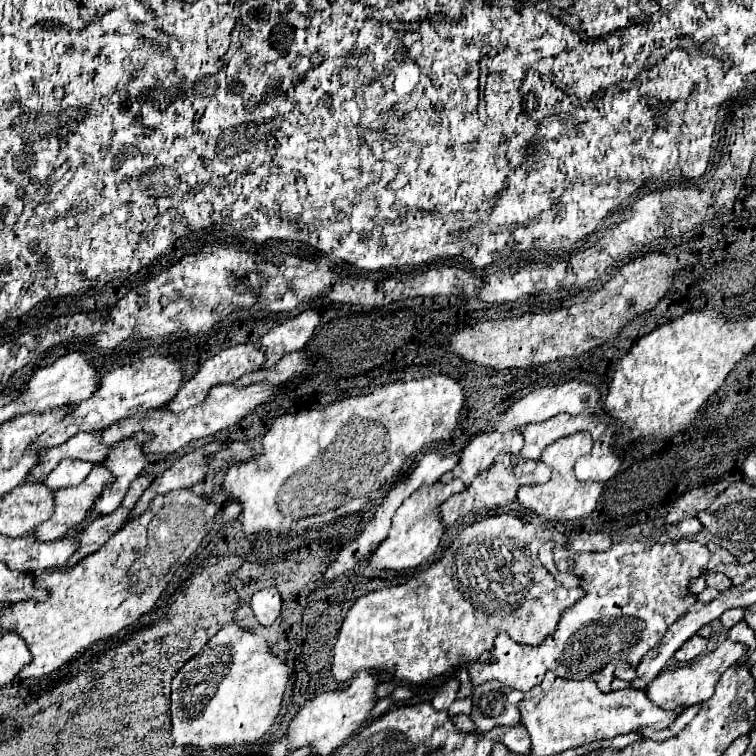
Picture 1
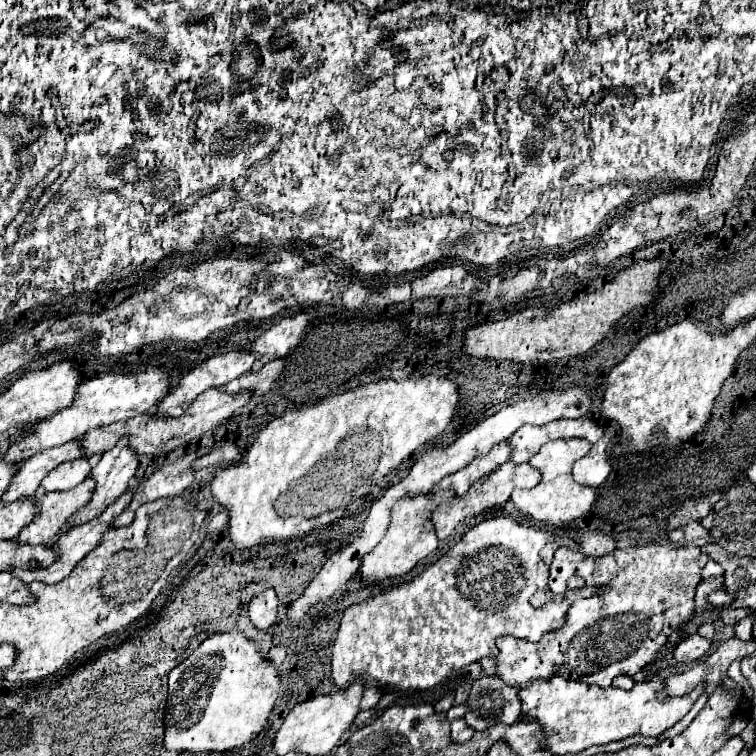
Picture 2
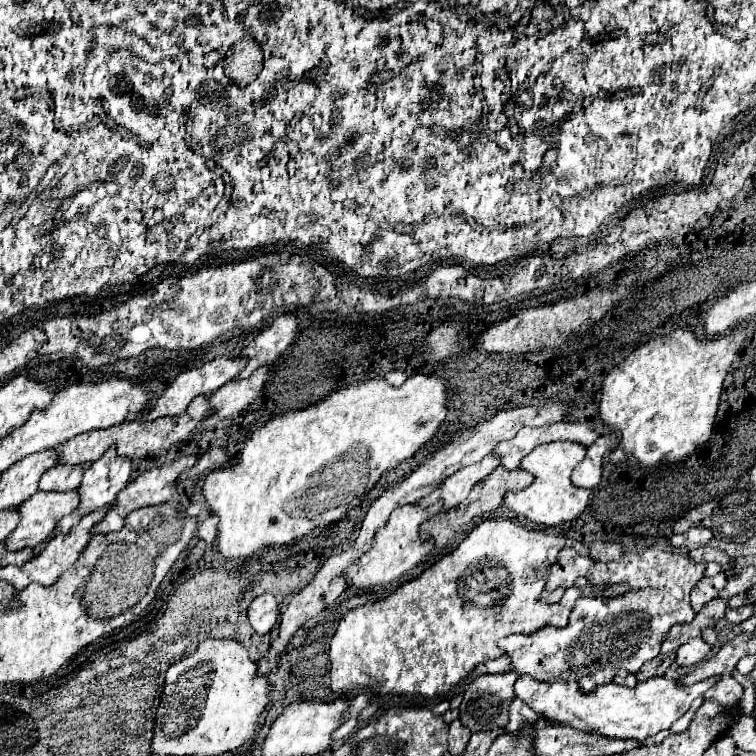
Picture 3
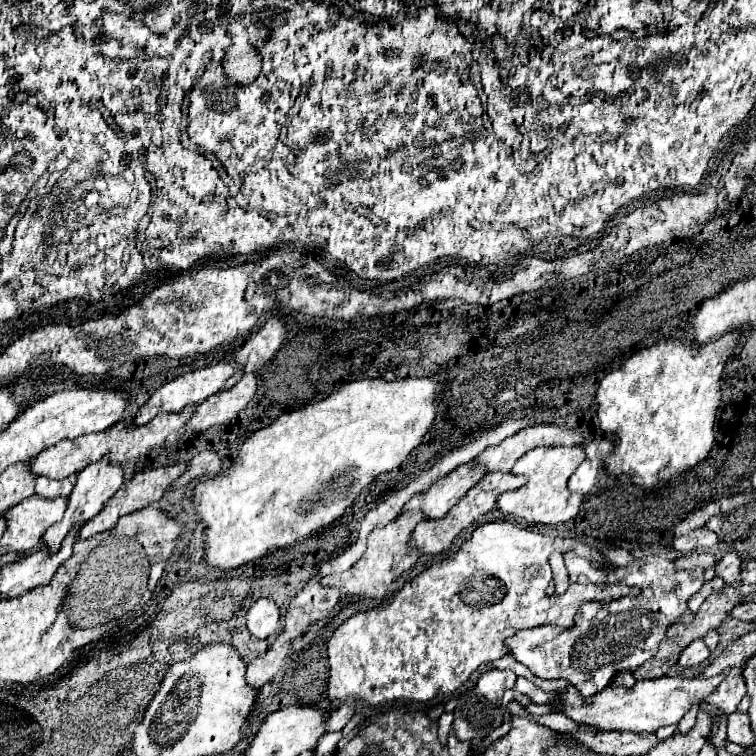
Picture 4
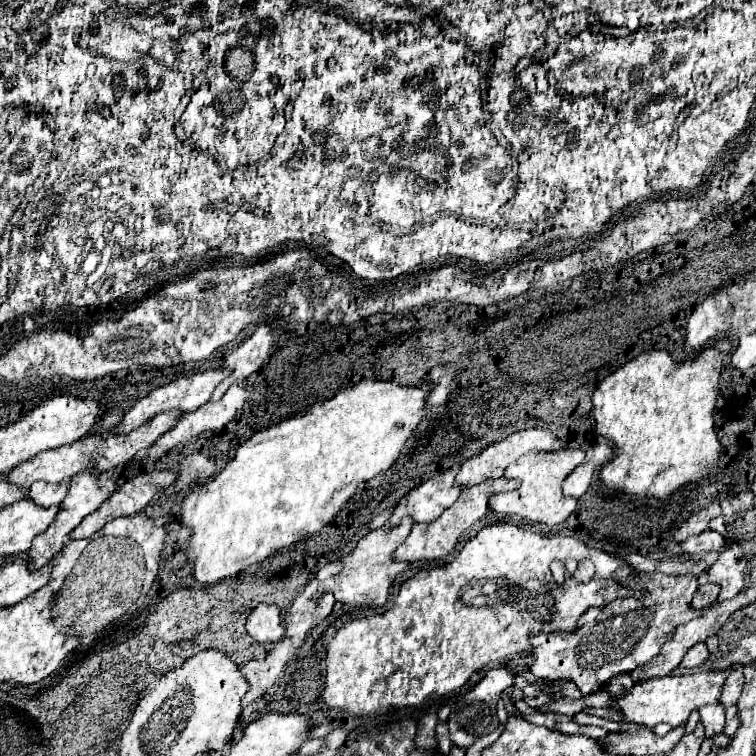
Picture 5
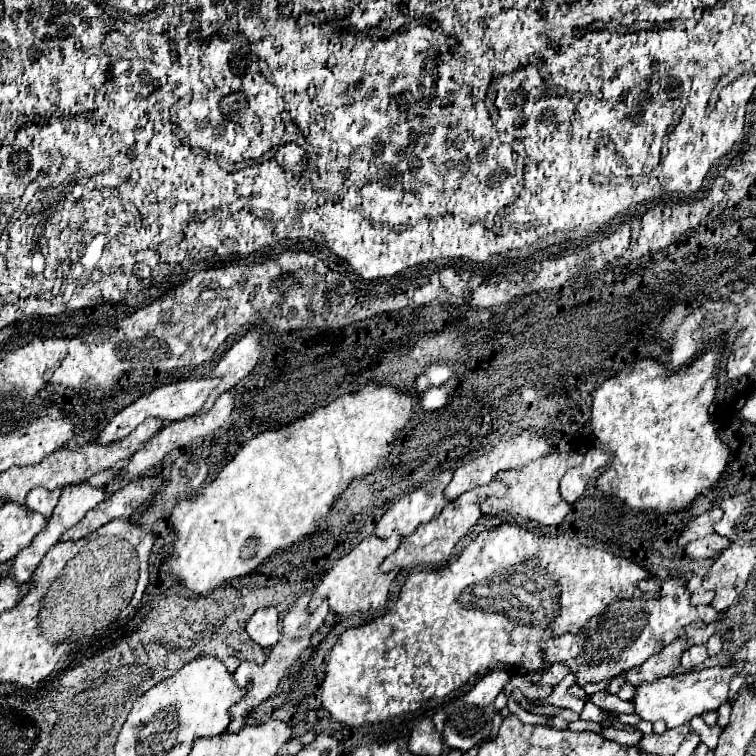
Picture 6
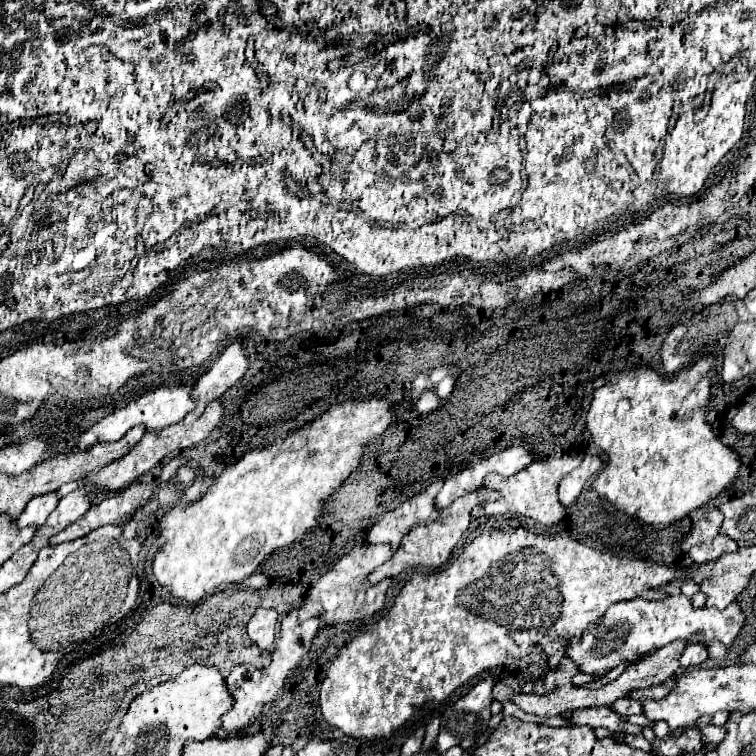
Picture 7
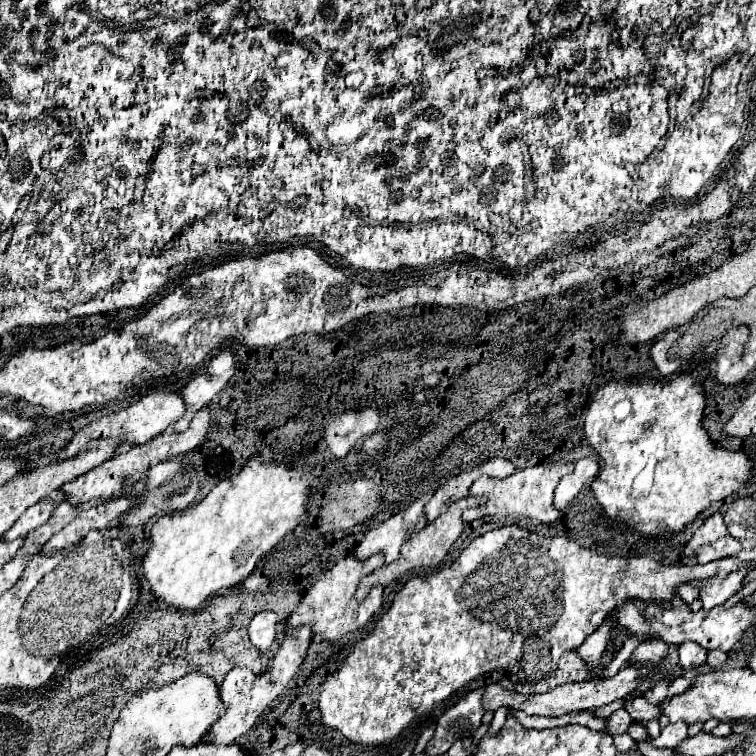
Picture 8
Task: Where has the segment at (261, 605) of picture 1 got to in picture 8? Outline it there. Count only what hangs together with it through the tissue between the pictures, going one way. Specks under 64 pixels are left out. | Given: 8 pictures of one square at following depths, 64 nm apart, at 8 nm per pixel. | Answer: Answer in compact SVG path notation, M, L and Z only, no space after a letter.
M264 610L264 612L258 612L248 626L250 642L262 652L266 652L276 638L276 622L278 622L278 616L270 610Z

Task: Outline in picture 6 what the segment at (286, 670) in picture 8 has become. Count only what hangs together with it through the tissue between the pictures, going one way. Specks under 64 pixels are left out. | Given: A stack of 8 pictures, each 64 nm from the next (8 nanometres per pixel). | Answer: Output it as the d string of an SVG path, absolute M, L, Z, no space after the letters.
M306 592L306 594L296 602L296 606L284 616L284 620L282 620L282 638L280 638L280 642L268 652L266 662L264 662L264 664L244 662L244 664L240 664L238 670L234 672L236 682L246 688L246 696L232 706L232 718L238 718L238 716L242 716L242 714L246 714L246 712L256 710L264 700L270 698L270 694L276 692L278 682L280 682L280 678L284 676L284 672L298 660L300 652L310 644L310 636L314 634L314 630L322 626L324 618L326 618L326 614L328 614L328 602L324 600L320 608L316 608L314 612L308 612L310 594L312 594L312 592Z

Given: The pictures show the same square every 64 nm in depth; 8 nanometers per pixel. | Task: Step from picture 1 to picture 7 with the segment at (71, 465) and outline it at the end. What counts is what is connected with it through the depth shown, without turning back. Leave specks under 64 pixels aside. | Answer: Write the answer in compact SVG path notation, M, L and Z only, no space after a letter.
M48 492L48 494L40 494L40 496L34 496L24 512L20 514L18 518L18 524L24 528L28 524L38 524L42 526L44 520L50 516L50 512L58 506L58 494L56 492Z

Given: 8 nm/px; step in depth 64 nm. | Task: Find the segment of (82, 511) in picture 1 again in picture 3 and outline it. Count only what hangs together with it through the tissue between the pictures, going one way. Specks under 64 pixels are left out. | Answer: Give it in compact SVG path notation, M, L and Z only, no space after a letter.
M78 490L70 492L36 492L24 504L20 504L20 524L8 536L6 546L12 550L42 546L62 516L76 510L80 504Z

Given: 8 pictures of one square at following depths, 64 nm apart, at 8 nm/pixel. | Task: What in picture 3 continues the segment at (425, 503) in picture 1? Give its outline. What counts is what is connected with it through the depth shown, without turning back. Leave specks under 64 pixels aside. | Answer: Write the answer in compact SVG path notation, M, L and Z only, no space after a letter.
M406 504L406 506L396 506L394 512L390 514L390 520L386 522L384 528L378 530L372 548L350 566L346 578L352 586L358 586L362 590L370 590L376 586L388 586L392 580L396 580L398 576L402 576L404 572L408 572L410 568L414 568L426 554L430 554L434 550L432 538L428 536L426 540L422 540L420 536L420 524L426 522L432 514L436 514L440 510L442 504L432 504L428 508L422 508L418 504Z

